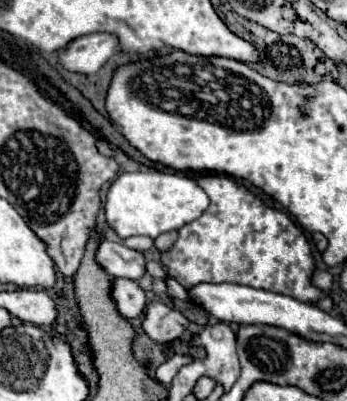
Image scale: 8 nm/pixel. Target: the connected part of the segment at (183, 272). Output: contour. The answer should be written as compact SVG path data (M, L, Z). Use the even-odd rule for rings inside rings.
M205 175L199 179L199 185L211 199L207 211L181 227L173 249L161 255L173 279L187 289L203 281L229 281L295 295L295 299L305 303L315 303L325 295L311 285L315 269L311 247L301 229L285 213L267 207L259 197L227 177Z

